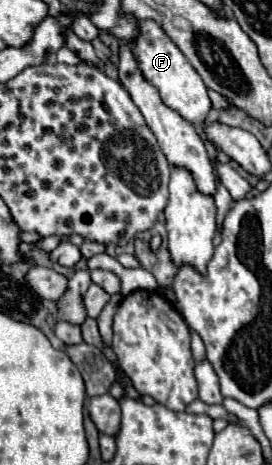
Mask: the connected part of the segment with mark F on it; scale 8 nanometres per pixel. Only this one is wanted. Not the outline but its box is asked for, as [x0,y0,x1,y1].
[133,20,212,128]

